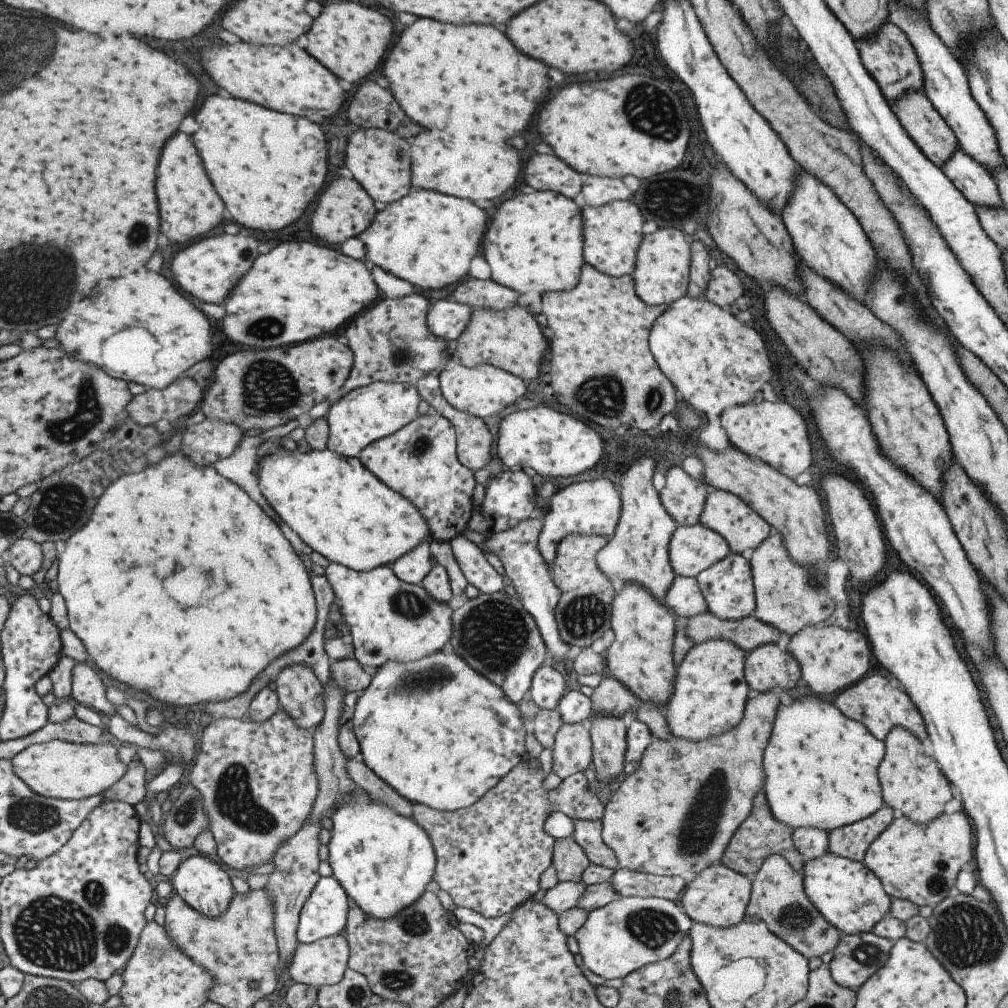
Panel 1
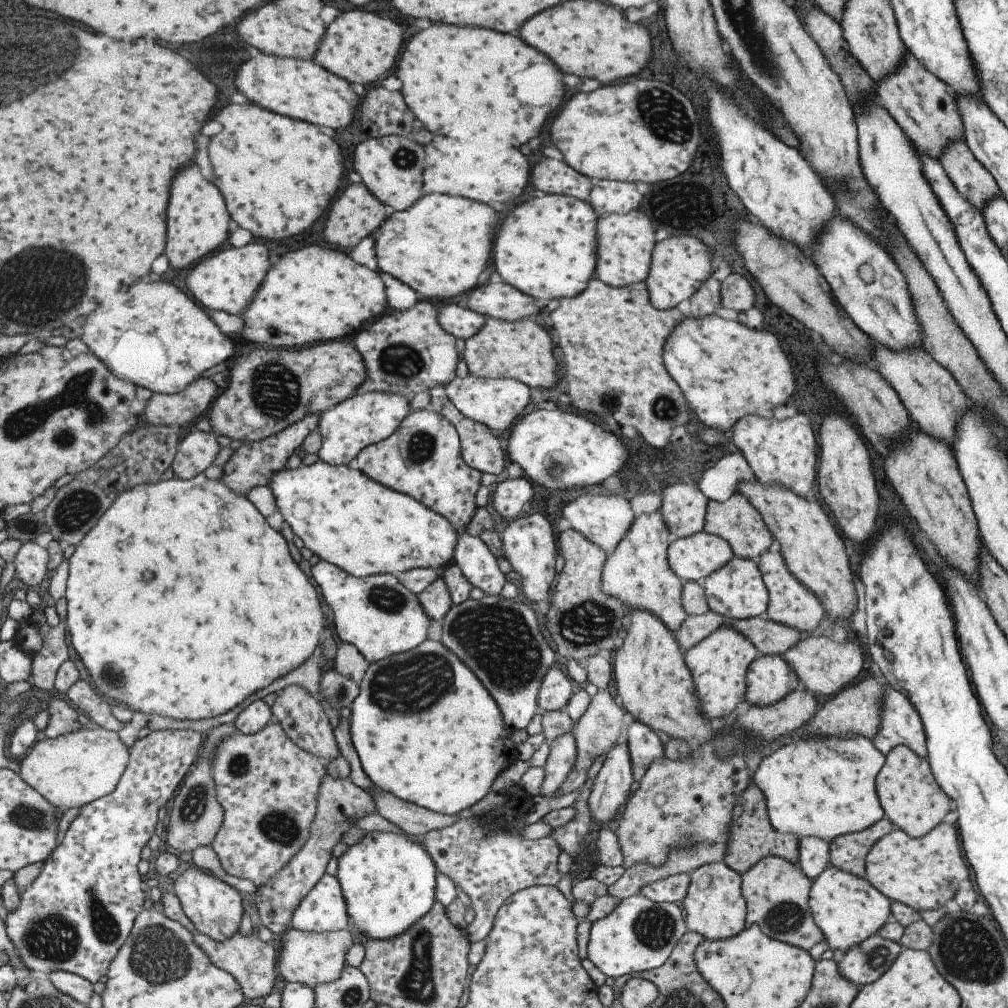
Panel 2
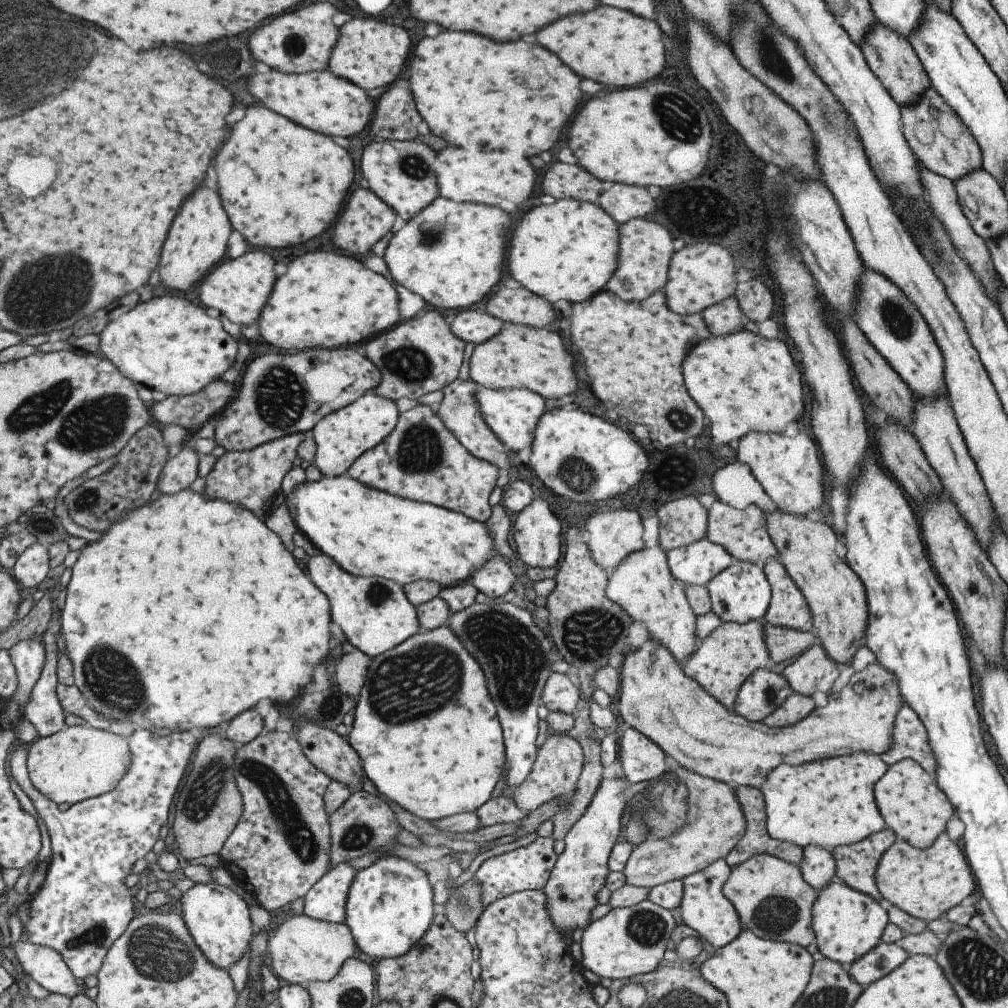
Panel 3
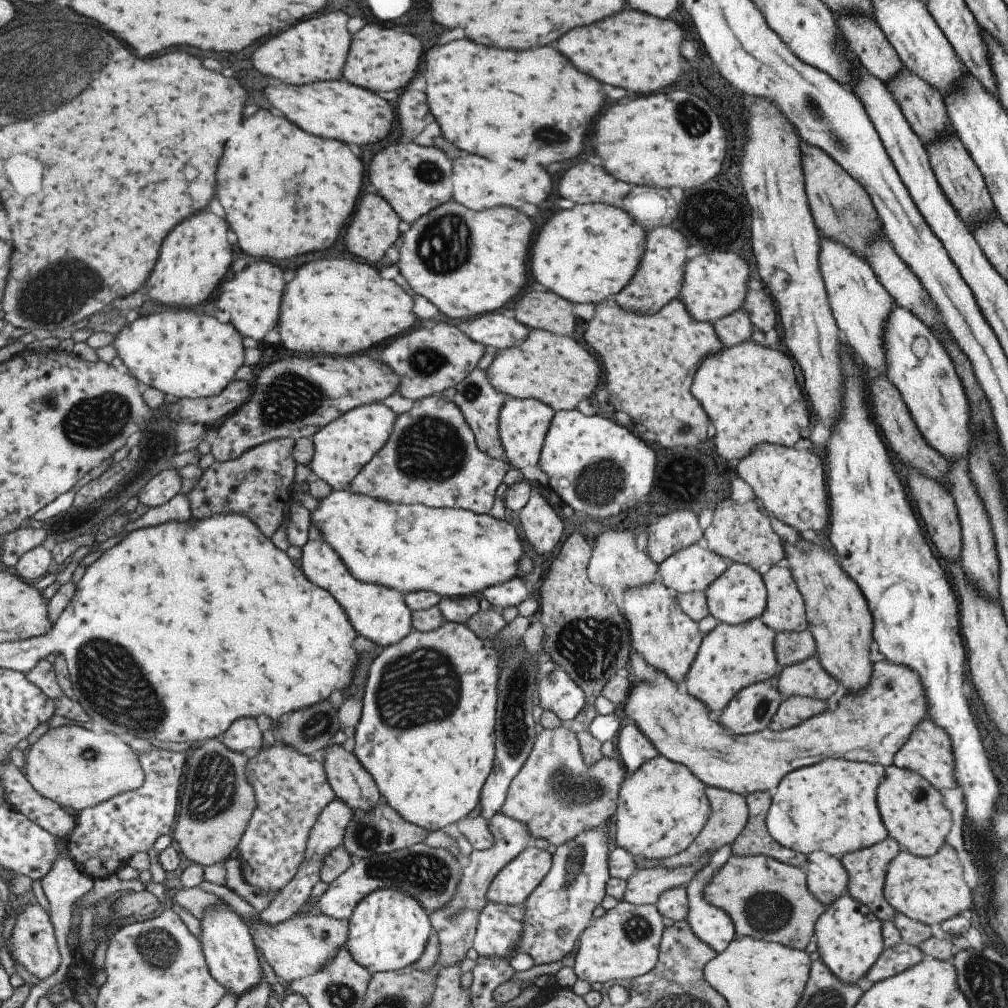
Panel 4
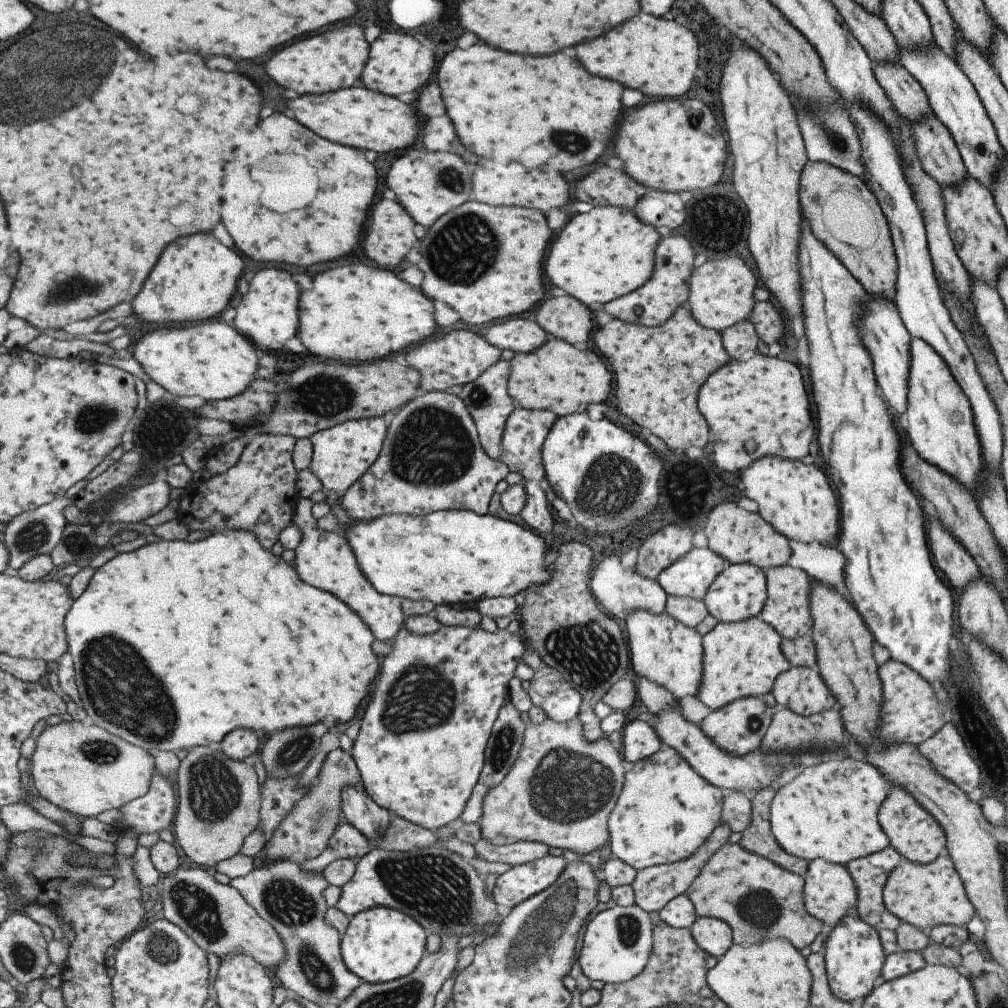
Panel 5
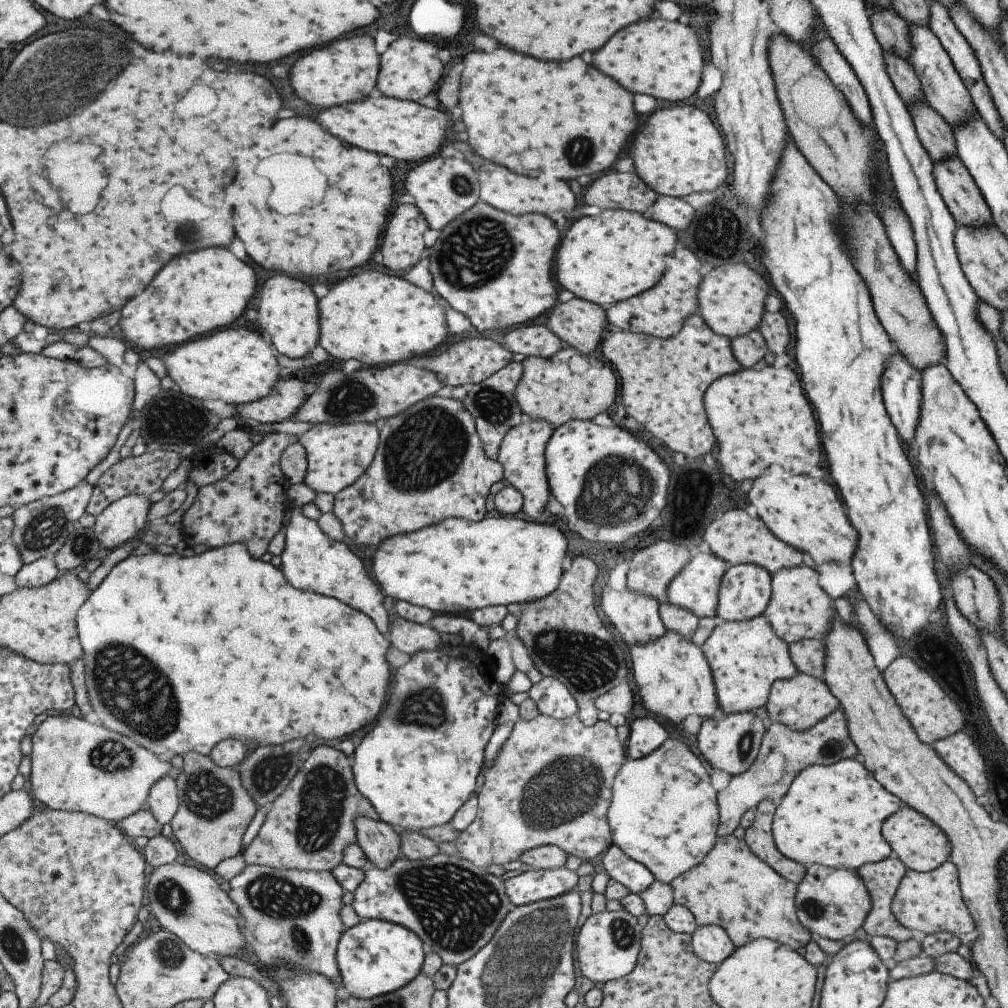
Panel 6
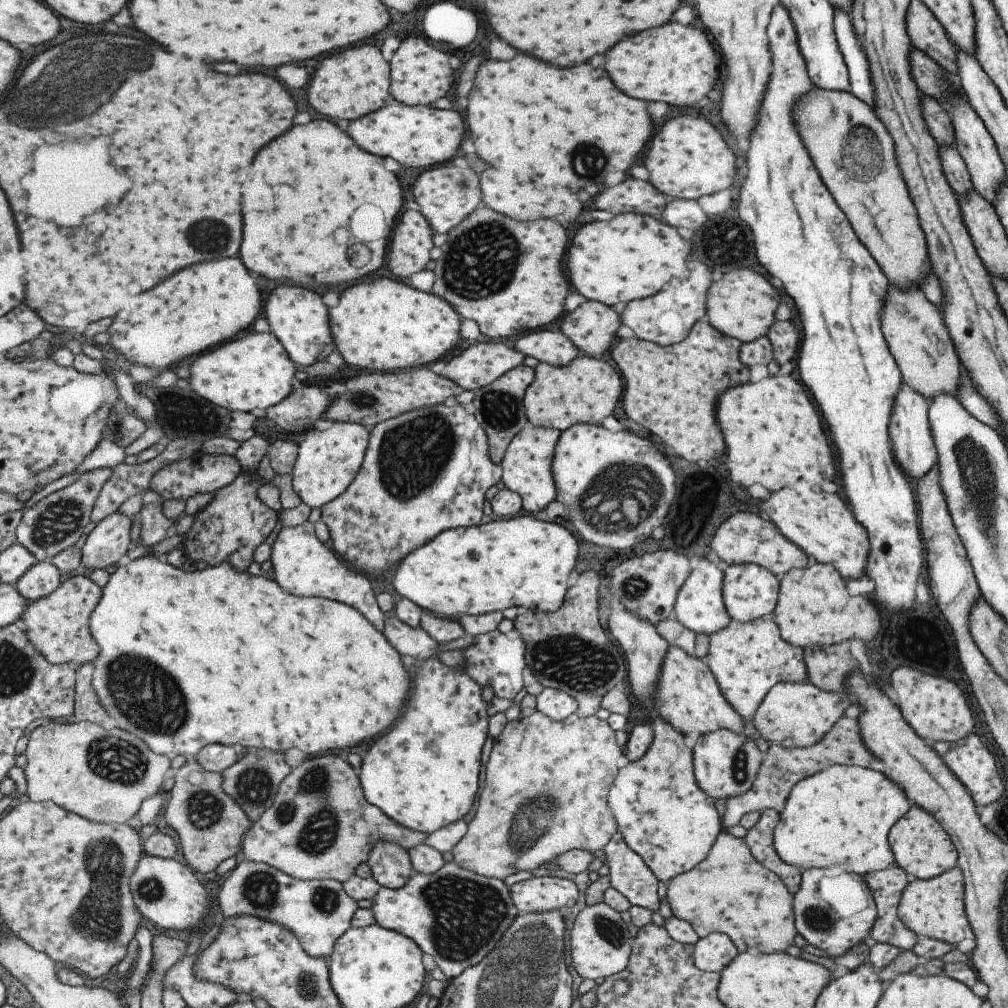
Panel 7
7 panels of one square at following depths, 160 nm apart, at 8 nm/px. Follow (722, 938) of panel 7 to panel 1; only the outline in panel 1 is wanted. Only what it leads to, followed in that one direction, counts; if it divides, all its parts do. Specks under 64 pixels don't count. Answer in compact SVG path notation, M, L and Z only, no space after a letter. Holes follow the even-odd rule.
M717 862L686 883L680 900L683 912L693 922L724 929L742 921L749 897L750 878Z

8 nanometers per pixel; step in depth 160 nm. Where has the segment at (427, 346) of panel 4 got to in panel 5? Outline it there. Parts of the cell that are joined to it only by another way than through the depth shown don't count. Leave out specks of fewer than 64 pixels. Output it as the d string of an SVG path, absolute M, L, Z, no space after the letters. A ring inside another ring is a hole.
M453 330L444 336L431 337L403 352L405 360L420 374L419 388L425 393L444 391L455 384L475 380L485 369L499 361L500 350L481 335L469 330Z

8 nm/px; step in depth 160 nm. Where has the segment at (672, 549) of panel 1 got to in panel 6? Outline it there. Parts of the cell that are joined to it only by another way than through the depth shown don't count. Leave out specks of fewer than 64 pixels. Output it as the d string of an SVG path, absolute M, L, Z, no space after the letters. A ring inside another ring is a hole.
M700 552L690 557L689 562L673 577L666 588L667 602L693 613L698 619L716 617L718 586L723 573L730 567L728 562L717 558L713 553Z

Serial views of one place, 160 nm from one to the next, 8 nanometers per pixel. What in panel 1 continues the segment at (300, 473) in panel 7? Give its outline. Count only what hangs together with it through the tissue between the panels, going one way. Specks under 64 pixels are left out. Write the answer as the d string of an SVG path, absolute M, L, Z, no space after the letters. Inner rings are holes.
M377 381L350 390L333 403L324 416L328 426L326 448L340 457L356 457L370 442L393 434L417 417L420 399L414 386L401 383Z

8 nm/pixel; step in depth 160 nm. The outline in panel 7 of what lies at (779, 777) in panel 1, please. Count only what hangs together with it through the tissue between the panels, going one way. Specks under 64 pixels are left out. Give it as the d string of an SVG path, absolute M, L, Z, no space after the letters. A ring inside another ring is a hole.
M831 765L789 791L772 832L772 845L785 864L798 870L839 865L865 876L894 864L888 832L910 806L904 790L883 773L857 765Z

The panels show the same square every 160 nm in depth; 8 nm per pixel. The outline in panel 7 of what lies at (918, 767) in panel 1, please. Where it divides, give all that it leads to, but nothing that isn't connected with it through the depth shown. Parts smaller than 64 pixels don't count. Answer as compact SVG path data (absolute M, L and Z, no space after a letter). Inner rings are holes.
M909 807L909 810L889 829L888 843L894 864L901 867L910 878L927 880L956 866L957 854L949 835L940 822L923 807Z

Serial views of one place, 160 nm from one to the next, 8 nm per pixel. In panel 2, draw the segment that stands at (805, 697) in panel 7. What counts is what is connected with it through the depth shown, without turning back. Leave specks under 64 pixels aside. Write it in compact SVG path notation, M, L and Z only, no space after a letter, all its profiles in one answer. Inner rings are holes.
M809 636L800 639L793 648L785 650L782 655L783 660L787 662L787 666L798 675L798 680L805 686L805 690L814 692L822 696L835 696L837 692L841 692L844 686L852 684L853 679L859 674L863 668L863 649L856 640L851 642L851 636L848 636L842 643L831 640L831 637Z

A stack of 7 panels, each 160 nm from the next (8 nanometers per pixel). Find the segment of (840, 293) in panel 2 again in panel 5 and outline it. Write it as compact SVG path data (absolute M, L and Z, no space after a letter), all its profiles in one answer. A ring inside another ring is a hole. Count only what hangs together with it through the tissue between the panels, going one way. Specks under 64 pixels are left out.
M912 338L909 359L907 389L909 406L905 410L907 420L905 432L909 444L917 454L921 454L925 462L937 466L941 472L961 482L963 489L977 502L977 494L983 489L984 468L968 398L952 377L945 362L928 343Z

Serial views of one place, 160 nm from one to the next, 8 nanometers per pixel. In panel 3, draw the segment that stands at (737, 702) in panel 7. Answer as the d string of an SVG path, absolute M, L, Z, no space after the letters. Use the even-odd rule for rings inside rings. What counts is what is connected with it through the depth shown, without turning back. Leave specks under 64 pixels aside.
M764 621L744 624L722 622L711 634L701 640L699 647L687 658L683 673L693 678L705 693L732 711L737 692L749 674L756 669L769 669L772 662L764 641Z

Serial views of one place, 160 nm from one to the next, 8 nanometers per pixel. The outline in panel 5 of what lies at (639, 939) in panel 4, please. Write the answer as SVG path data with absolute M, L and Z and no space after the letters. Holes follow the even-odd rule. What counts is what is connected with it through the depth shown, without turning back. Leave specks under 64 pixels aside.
M636 905L615 906L599 912L585 926L578 966L590 982L623 983L644 970L651 948L652 925L648 914Z

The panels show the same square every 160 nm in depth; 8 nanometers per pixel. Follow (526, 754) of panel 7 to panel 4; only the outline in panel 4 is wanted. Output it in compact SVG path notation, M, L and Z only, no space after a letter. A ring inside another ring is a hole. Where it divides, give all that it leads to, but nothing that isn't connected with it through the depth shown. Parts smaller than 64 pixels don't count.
M563 723L553 730L538 728L531 752L529 752L527 760L523 762L521 770L511 780L505 802L498 812L501 812L507 818L521 822L523 826L527 826L527 832L532 839L543 838L545 842L557 847L563 842L575 838L583 830L604 826L605 821L614 814L618 791L625 776L627 776L627 773L619 760L614 759L609 760L609 782L587 781L589 780L587 778L587 766L583 762L576 737L568 724Z

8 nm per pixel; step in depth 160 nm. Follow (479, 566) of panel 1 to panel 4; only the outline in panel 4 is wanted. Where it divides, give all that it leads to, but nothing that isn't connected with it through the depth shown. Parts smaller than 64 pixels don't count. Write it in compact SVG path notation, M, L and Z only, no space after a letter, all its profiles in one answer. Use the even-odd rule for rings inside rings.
M513 576L511 580L485 588L479 596L485 599L490 607L499 610L509 606L517 607L523 600L531 597L531 594L523 580Z

